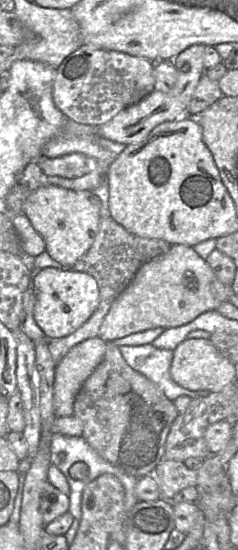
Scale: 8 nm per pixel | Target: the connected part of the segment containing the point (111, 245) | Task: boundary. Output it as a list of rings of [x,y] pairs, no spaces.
[[[111,216],[102,217],[90,248],[69,268],[93,276],[99,288],[99,304],[89,319],[71,334],[48,340],[49,352],[57,364],[76,344],[98,336],[99,328],[112,303],[131,282],[138,269],[146,262],[166,253],[172,245],[160,239],[149,239],[128,232]]]

